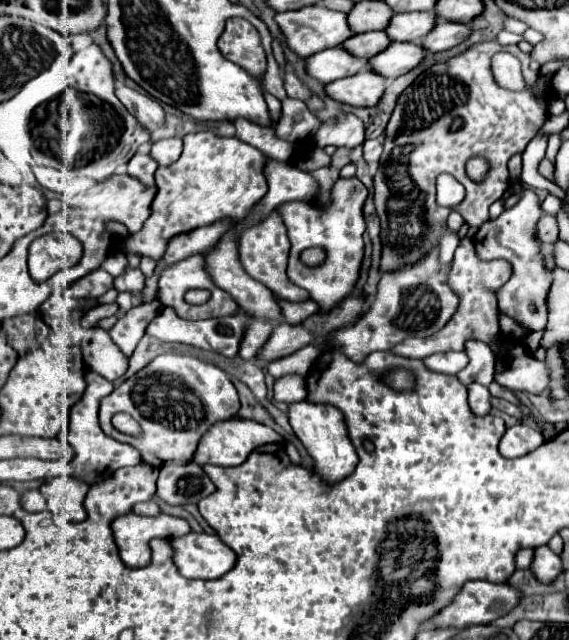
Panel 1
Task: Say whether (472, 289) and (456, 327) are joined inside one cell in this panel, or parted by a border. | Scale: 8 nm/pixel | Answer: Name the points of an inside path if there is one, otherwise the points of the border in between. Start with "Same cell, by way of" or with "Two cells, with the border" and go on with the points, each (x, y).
Same cell, by way of (464, 310)

